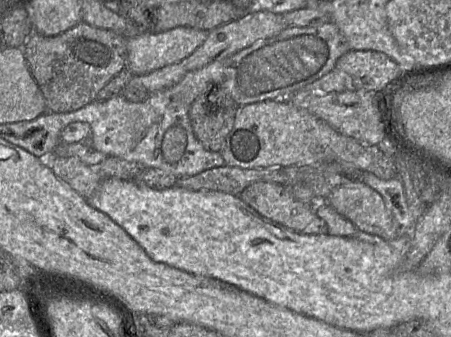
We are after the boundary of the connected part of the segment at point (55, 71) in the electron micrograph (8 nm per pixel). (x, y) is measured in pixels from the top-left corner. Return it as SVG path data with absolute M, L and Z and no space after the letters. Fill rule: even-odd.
M80 22L56 36L34 33L23 51L46 106L54 113L78 110L93 102L98 92L127 67L128 38L112 30Z

